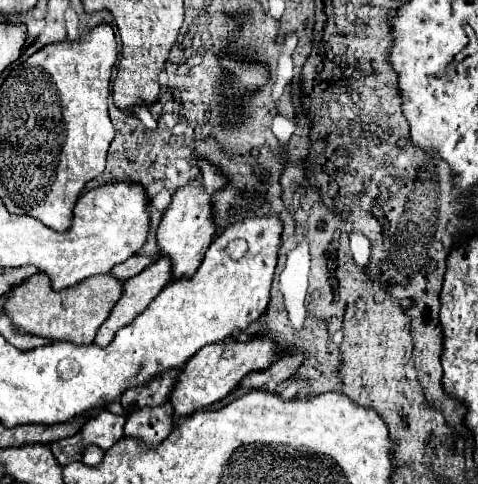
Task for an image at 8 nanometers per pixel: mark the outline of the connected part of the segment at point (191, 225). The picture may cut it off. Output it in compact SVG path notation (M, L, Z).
M199 160L199 168L203 172L201 180L191 182L185 188L179 188L173 194L173 202L171 208L165 212L159 228L157 228L157 246L159 246L159 258L167 258L171 264L171 280L181 280L181 278L189 278L195 274L195 268L201 264L213 232L215 232L215 224L213 224L213 210L211 210L211 200L215 190L225 186L225 178L219 174L219 170L215 166L211 166L205 160Z

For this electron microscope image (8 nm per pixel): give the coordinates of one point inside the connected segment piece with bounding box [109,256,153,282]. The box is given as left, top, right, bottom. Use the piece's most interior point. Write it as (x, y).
(134, 265)

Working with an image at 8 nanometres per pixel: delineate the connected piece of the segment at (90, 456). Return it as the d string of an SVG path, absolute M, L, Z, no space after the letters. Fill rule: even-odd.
M87 448L83 452L83 464L89 464L89 466L97 466L101 460L103 460L105 452L101 452L101 448Z

